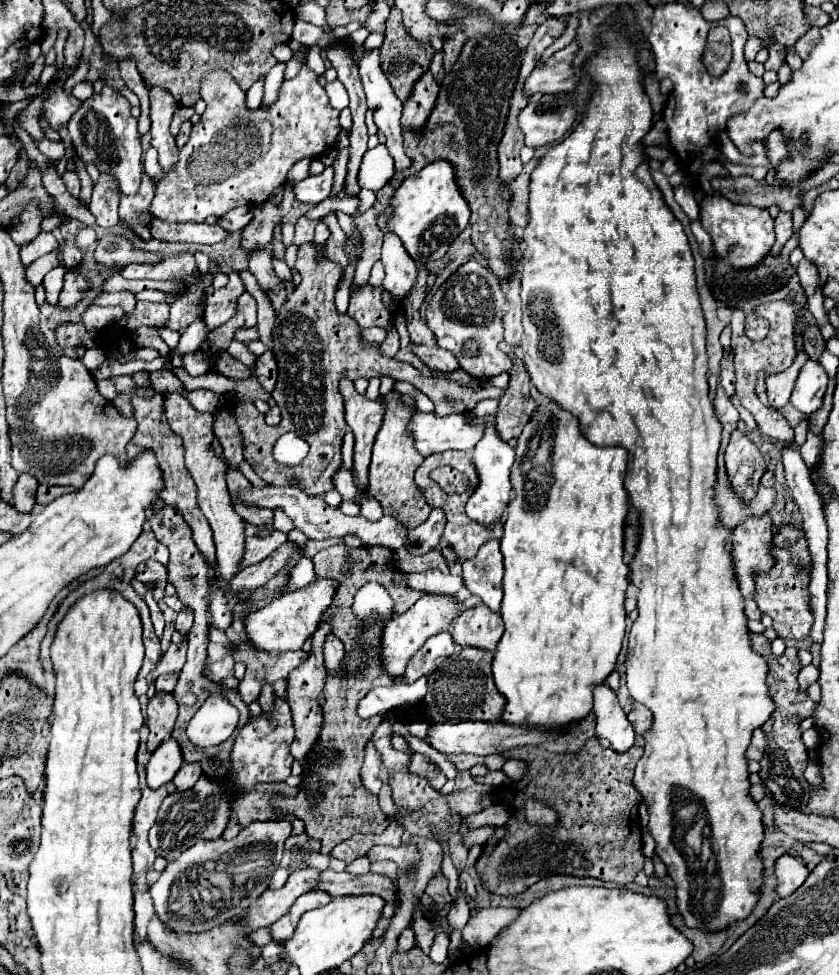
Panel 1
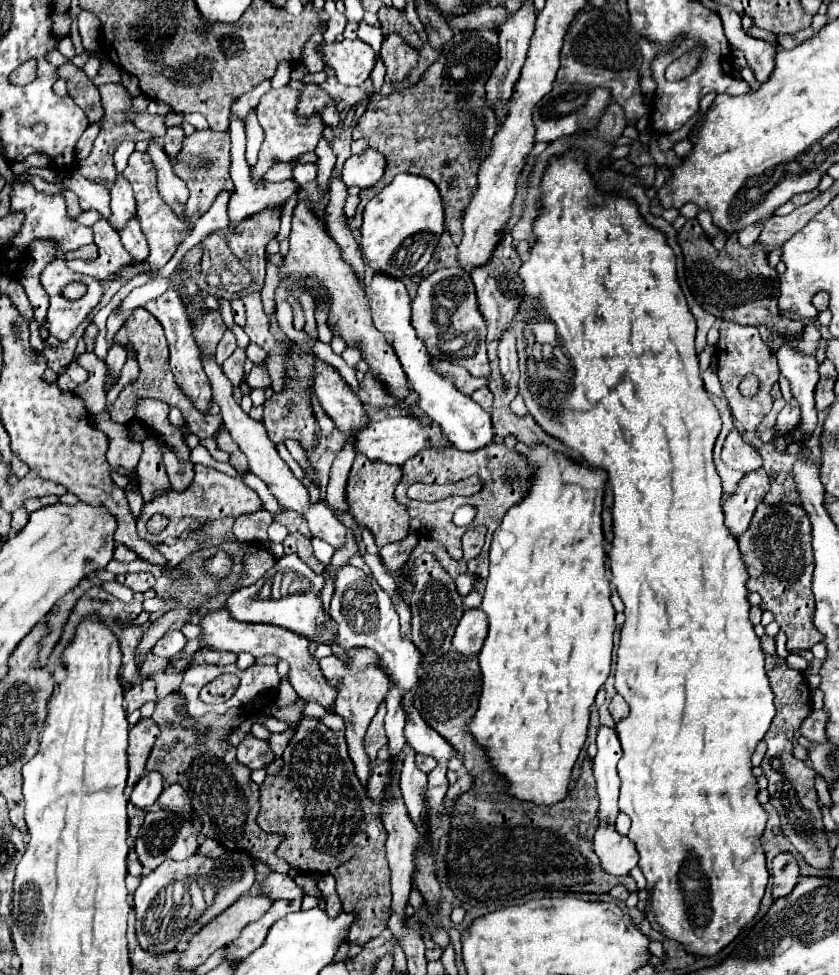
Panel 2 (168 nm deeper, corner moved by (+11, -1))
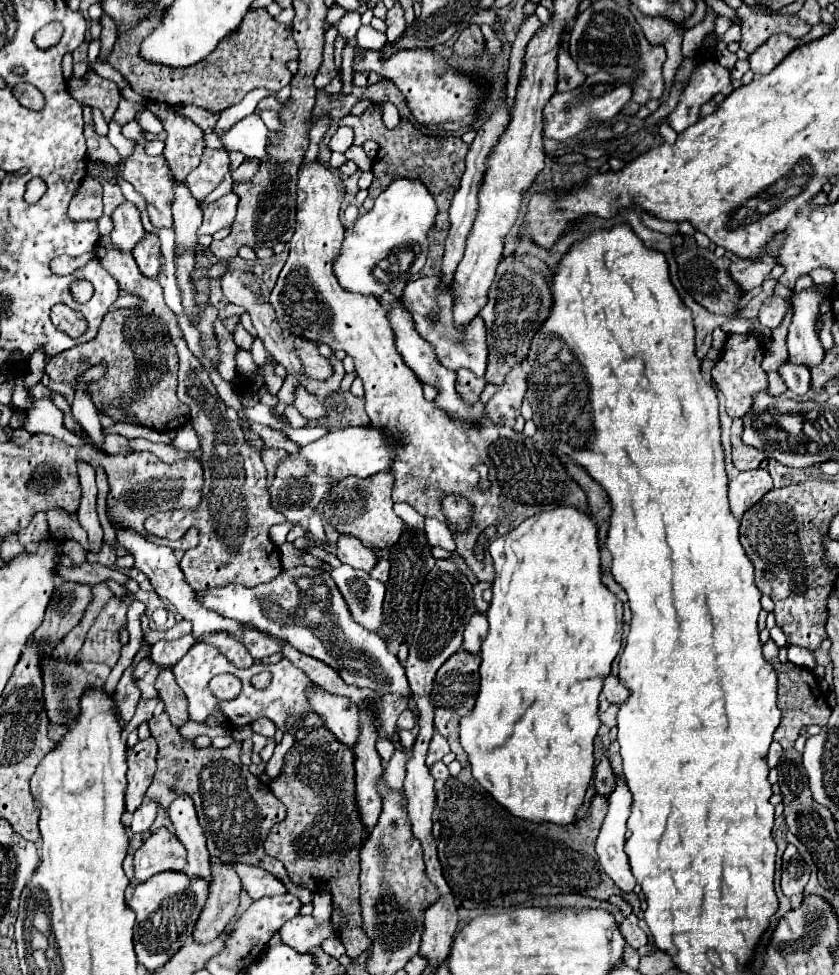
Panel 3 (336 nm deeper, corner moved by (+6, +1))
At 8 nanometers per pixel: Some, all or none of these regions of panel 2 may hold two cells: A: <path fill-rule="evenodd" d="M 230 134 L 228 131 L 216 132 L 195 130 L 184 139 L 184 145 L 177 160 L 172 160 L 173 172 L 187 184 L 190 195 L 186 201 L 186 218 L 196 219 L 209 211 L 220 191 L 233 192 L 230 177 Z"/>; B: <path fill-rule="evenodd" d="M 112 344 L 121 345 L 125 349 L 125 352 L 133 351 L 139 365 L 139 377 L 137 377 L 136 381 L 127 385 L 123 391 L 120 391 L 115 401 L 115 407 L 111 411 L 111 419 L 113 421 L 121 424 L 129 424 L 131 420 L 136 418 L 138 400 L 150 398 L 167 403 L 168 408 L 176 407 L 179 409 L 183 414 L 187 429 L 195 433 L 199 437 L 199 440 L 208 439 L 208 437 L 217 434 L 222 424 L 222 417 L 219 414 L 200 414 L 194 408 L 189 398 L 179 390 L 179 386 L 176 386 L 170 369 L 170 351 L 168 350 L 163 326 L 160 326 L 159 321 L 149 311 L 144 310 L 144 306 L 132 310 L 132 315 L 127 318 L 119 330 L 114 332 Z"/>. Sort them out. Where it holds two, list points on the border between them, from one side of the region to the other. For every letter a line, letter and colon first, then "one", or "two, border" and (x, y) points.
A: one
B: one

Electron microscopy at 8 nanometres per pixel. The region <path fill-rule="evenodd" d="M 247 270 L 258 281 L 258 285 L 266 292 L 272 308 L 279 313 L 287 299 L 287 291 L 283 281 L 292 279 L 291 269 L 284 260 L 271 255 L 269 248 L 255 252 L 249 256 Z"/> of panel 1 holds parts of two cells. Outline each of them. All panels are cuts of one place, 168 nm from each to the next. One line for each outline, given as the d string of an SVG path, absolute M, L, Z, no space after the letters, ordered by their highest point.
M269 248L255 252L249 256L249 264L247 270L252 273L252 276L258 281L258 285L266 292L272 308L279 313L283 304L287 299L287 291L283 281L276 276L272 261L271 251Z
M271 255L271 261L274 272L280 280L285 281L285 279L292 279L293 276L291 269L288 268L284 260L280 260L280 258L276 258L276 256Z

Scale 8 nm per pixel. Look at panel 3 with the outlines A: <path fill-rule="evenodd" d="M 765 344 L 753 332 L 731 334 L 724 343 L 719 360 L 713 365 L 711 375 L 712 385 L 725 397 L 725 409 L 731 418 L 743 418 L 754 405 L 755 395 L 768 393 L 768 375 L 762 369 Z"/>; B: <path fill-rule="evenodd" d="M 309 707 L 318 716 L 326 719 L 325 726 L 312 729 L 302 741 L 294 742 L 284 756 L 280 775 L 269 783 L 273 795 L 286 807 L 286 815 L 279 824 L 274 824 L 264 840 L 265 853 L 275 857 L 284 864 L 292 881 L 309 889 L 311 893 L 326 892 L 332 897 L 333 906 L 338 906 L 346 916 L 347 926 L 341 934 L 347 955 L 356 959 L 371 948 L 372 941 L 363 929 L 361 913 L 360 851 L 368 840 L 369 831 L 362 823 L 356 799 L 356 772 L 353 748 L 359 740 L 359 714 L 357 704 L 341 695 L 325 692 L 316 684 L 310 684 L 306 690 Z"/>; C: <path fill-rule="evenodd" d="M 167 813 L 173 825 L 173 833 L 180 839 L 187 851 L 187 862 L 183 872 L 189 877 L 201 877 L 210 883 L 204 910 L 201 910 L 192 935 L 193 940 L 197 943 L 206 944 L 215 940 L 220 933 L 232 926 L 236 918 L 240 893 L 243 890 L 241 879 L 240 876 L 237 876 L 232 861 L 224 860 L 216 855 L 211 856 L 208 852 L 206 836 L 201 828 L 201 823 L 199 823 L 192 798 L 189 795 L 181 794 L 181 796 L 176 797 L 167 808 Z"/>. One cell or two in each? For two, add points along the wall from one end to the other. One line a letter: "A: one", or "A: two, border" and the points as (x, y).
A: one
B: two, border (325, 725), (341, 743), (352, 748)
C: two, border (210, 855), (209, 865), (212, 880), (209, 882)

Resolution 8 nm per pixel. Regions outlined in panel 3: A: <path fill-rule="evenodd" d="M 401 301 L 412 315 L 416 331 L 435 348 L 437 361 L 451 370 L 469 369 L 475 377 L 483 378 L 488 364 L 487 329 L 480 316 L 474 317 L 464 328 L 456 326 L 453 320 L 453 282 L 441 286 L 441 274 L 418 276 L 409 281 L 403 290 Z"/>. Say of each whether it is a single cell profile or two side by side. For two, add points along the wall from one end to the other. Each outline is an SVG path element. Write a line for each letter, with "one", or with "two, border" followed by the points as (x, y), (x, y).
A: one

